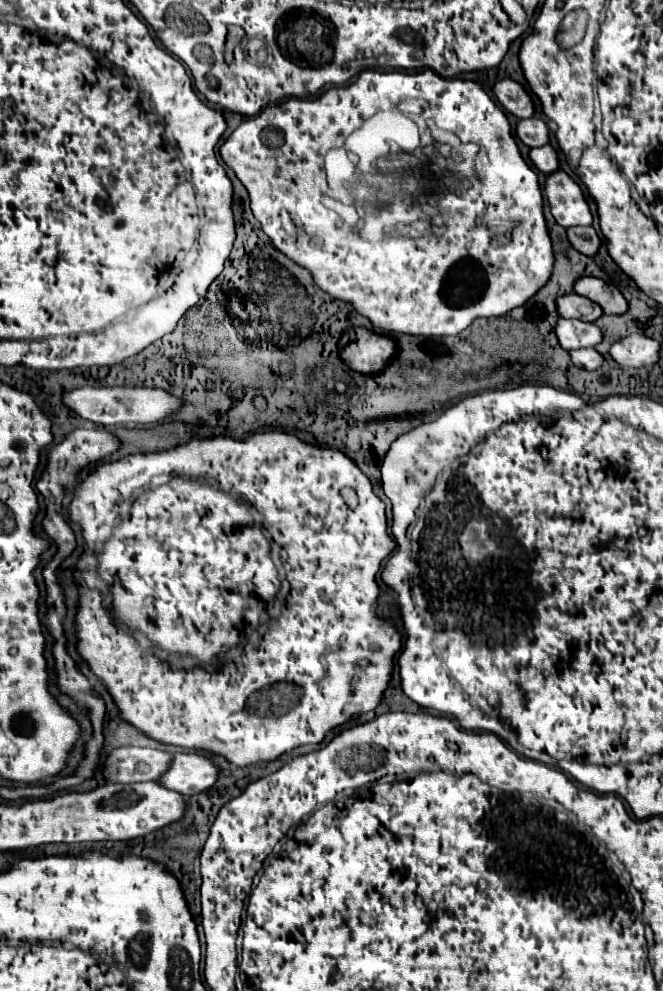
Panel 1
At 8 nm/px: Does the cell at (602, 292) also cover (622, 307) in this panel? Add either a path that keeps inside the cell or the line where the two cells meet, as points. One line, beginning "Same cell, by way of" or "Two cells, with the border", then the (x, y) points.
Same cell, by way of (611, 303)

